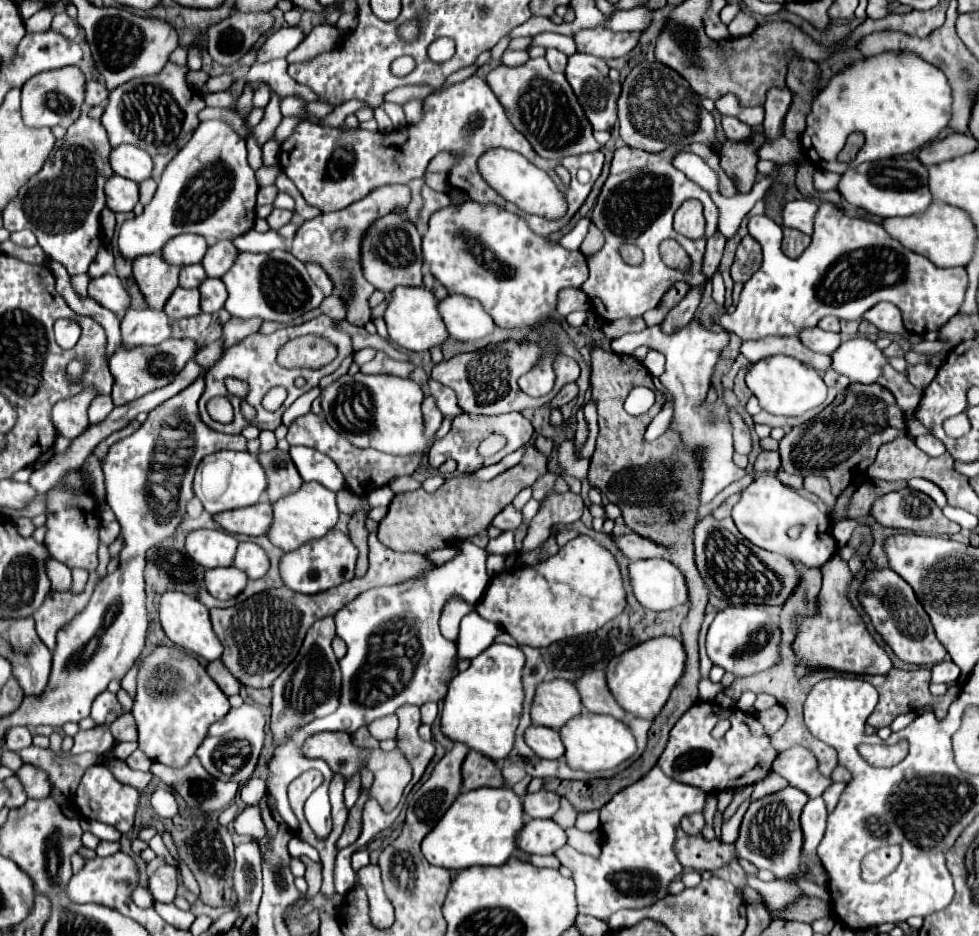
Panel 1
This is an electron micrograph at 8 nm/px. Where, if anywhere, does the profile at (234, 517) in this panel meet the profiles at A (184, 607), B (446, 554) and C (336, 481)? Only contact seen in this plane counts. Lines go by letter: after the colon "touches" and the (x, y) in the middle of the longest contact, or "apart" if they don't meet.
A: apart
B: apart
C: apart

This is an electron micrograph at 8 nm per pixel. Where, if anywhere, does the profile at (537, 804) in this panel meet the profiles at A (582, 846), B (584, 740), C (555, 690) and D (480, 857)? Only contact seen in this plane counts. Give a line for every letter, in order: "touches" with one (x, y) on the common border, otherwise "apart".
A: apart
B: apart
C: apart
D: touches (522, 809)

